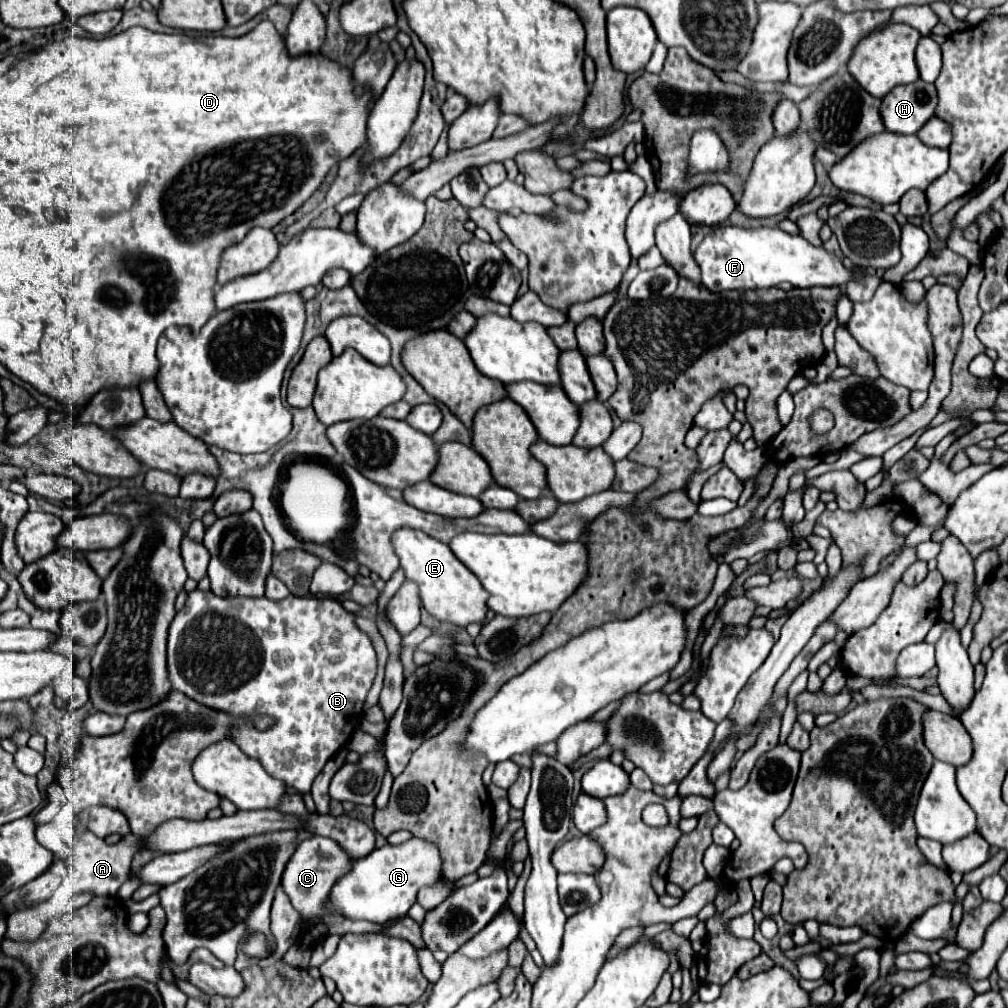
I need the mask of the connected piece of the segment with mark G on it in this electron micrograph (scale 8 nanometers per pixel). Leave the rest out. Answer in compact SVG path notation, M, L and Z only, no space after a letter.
M411 837L401 845L385 845L371 851L367 857L353 863L353 871L341 877L331 891L329 907L341 911L347 919L367 919L385 923L393 917L403 917L417 901L421 887L431 887L441 881L443 859L439 847L431 841Z

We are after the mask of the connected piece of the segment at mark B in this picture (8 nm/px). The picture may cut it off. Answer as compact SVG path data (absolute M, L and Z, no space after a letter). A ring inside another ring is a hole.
M199 589L187 593L187 601L185 607L175 615L175 619L171 621L167 638L167 673L169 673L169 683L175 691L185 693L187 697L193 697L195 701L207 705L207 707L215 707L219 711L227 711L233 717L237 717L237 725L233 729L233 741L249 755L255 757L263 763L265 771L275 777L281 779L283 783L287 783L289 787L297 789L299 793L309 793L311 785L315 781L315 777L321 773L321 769L325 767L325 763L345 745L345 741L349 739L351 731L355 731L355 725L361 719L361 707L365 703L365 697L373 685L375 679L375 671L377 671L377 657L375 657L375 649L369 641L369 637L355 625L355 615L345 611L341 607L339 601L333 599L311 599L311 597L287 597L283 601L267 601L263 599L221 599L217 595L203 593ZM253 715L269 715L273 719L277 719L277 723L269 729L269 731L255 731L253 725L247 721Z

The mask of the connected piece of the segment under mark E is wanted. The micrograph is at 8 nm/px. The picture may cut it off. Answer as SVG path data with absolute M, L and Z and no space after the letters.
M399 529L393 537L393 547L401 561L405 577L419 585L421 603L431 617L435 617L437 621L451 623L455 627L467 627L469 623L485 623L485 615L489 611L489 593L483 589L479 579L451 553L449 545L433 541L423 531Z

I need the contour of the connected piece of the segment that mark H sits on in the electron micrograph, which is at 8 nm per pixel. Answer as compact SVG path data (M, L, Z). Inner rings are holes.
M917 79L911 85L891 89L881 101L881 117L891 133L913 135L935 113L937 91L933 83Z

